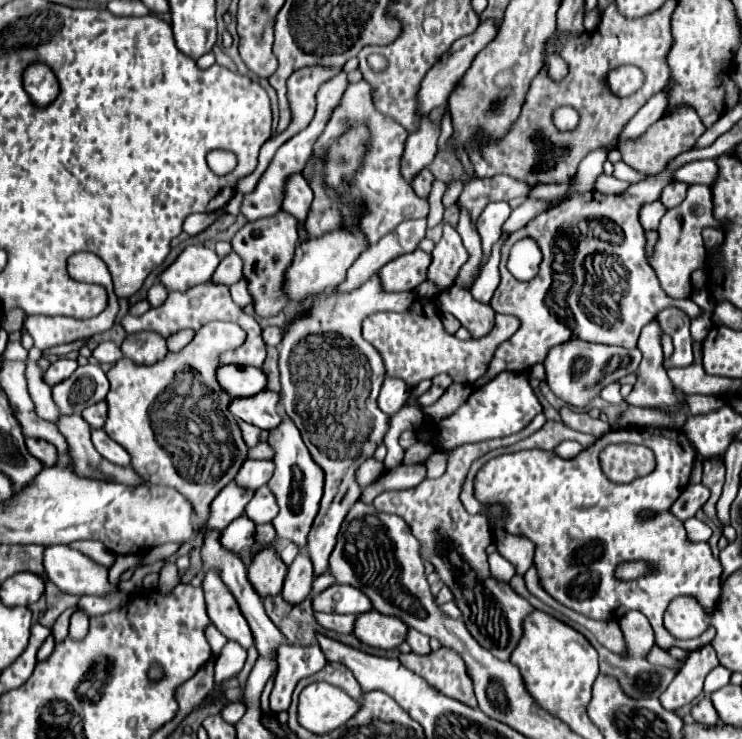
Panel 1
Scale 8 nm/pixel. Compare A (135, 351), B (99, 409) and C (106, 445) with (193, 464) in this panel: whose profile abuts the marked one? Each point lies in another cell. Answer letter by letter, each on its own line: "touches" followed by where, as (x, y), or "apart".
A: touches (143, 364)
B: touches (106, 413)
C: touches (119, 445)

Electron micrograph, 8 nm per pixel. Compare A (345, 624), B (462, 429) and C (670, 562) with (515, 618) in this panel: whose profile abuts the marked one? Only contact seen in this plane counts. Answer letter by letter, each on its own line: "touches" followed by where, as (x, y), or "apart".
A: apart
B: touches (494, 438)
C: touches (486, 522)

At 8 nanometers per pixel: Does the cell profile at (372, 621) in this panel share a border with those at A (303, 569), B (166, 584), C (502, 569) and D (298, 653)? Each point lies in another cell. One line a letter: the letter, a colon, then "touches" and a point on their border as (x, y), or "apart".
A: apart
B: apart
C: apart
D: apart

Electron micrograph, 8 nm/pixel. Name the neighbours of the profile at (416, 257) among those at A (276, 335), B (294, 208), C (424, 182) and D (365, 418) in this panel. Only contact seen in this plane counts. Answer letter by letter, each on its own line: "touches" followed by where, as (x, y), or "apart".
A: apart
B: apart
C: apart
D: touches (391, 291)

